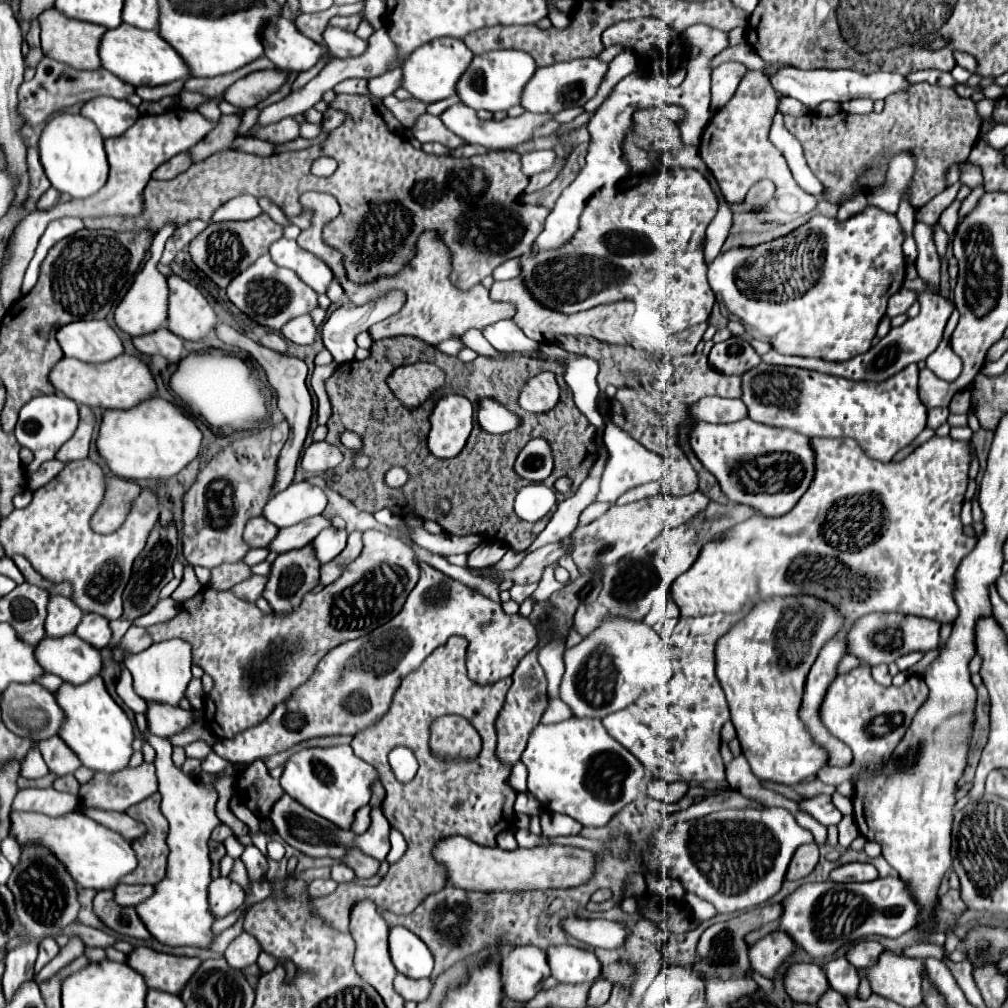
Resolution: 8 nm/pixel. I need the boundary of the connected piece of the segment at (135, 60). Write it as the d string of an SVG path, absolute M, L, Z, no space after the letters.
M121 23L119 27L107 31L103 35L103 41L99 45L99 59L101 67L117 75L119 79L139 87L139 85L165 85L175 79L187 79L189 69L185 61L177 55L177 51L161 39L157 31L141 31L127 23Z

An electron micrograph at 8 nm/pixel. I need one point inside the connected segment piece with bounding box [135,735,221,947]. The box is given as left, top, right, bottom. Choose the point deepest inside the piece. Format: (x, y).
(177, 913)

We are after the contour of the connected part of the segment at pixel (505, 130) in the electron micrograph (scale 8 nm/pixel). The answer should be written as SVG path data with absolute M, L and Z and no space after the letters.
M457 103L453 107L449 107L445 113L441 113L441 121L445 123L445 127L449 131L453 131L455 135L463 137L467 143L477 143L477 145L485 145L489 149L509 149L517 143L523 143L523 141L531 141L533 139L533 129L539 127L541 123L545 123L547 119L551 119L553 115L535 115L535 113L523 113L521 117L505 117L503 121L483 121L477 117L477 113L463 105L463 103Z

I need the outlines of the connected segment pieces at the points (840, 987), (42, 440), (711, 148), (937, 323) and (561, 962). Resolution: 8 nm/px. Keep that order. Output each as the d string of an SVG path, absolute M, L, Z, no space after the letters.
M835 957L825 963L825 975L829 985L849 997L855 997L857 987L859 987L859 971L845 959L845 957Z
M57 393L33 397L27 405L23 405L23 409L19 413L19 421L15 425L15 437L21 447L27 447L33 451L33 455L35 455L33 465L37 467L43 461L49 461L55 457L59 447L75 433L77 421L79 421L77 403L71 401L69 397L57 395Z
M747 71L735 91L735 95L723 105L709 121L701 135L699 155L717 179L723 197L729 203L743 203L747 191L753 183L767 177L775 183L775 193L779 197L771 197L769 203L763 205L763 221L767 223L791 223L797 217L815 211L817 197L809 195L799 197L805 193L793 179L783 153L769 141L769 127L771 119L777 111L777 95L771 89L769 77L763 71Z
M927 291L919 293L918 302L921 305L921 313L915 319L907 319L901 327L891 329L867 353L857 355L857 357L853 357L853 359L849 359L845 363L829 363L829 361L809 359L809 357L787 357L787 355L781 355L781 353L773 351L773 349L769 353L765 353L761 359L765 363L773 363L773 365L791 365L791 367L821 371L821 373L845 377L845 379L851 379L851 381L875 381L875 383L885 381L885 379L893 377L895 373L899 373L901 369L905 369L907 365L927 359L937 349L937 345L941 343L941 337L943 337L945 323L947 323L949 315L955 309L949 299L945 299L941 295L931 295Z
M573 945L547 947L547 961L551 965L551 977L559 983L583 983L601 975L601 963L595 953Z

